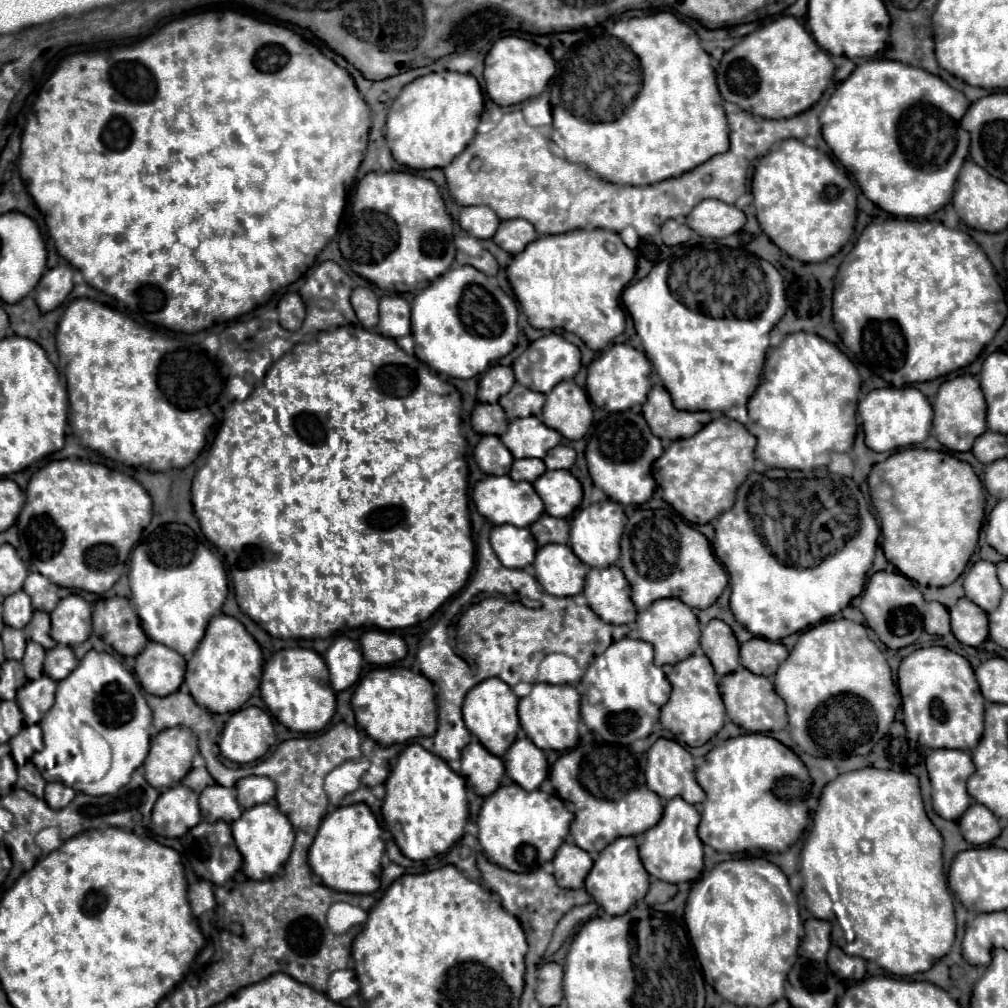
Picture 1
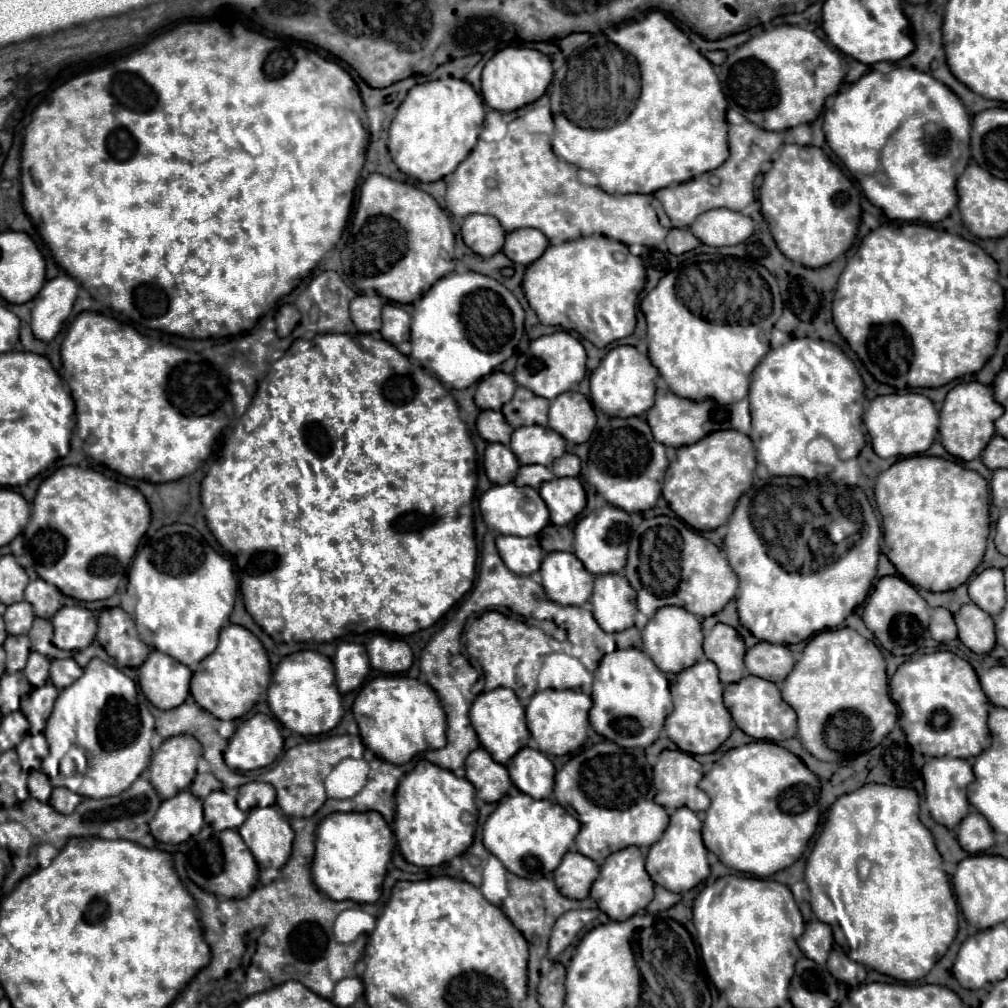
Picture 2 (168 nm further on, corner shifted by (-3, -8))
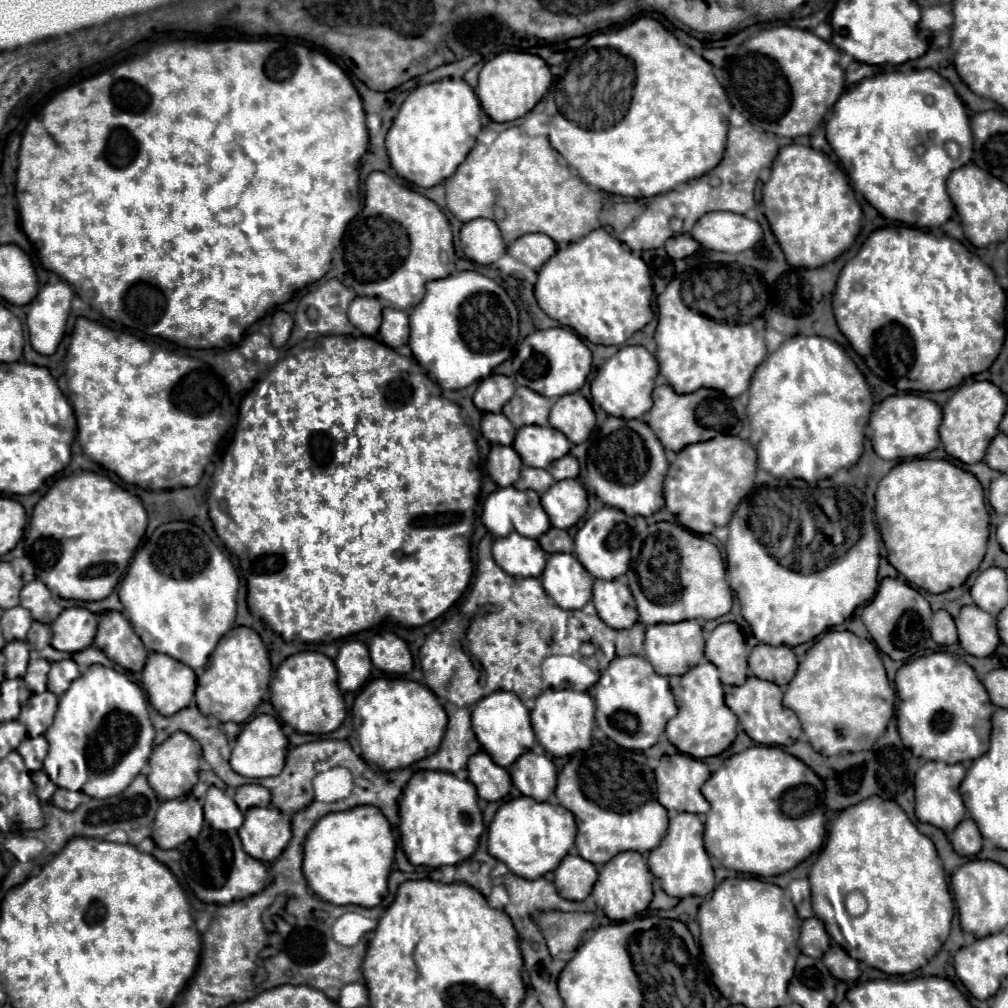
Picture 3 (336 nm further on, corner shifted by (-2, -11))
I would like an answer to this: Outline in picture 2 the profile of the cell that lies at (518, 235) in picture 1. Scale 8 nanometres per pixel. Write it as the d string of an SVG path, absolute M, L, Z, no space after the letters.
M519 228L507 234L503 254L517 264L533 264L547 250L549 240L535 228Z

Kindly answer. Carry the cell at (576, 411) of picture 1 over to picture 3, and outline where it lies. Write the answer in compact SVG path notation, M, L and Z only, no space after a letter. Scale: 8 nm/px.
M580 393L560 397L550 411L550 425L554 429L560 429L574 445L588 439L594 423L596 415L590 403Z

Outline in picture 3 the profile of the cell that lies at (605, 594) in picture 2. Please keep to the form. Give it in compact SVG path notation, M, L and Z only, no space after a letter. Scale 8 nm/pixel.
M624 579L594 583L594 607L598 603L598 617L612 629L630 629L638 623L636 603Z

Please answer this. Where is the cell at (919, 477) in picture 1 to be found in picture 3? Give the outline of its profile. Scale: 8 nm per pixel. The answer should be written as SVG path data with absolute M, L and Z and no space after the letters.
M910 459L898 463L876 489L876 519L878 529L888 549L890 565L906 577L914 587L928 593L944 593L960 587L970 573L974 573L988 545L988 511L984 503L984 489L980 481L944 459Z

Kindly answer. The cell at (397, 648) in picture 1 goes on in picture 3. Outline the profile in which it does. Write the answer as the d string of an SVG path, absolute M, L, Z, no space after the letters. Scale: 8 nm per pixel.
M378 633L370 643L370 657L374 667L384 673L404 675L414 665L408 645L394 633Z

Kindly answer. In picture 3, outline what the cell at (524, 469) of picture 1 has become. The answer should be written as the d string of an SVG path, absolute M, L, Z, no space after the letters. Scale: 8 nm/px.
M524 467L520 479L514 483L516 489L532 489L536 493L544 493L554 483L554 477L546 469Z

